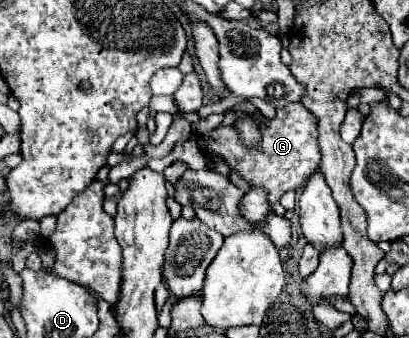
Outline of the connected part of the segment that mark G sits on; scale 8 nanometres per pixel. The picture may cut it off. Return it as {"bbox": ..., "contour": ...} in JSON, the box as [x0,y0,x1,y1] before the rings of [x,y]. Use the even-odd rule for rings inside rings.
{"bbox":[197,105,321,203],"contour":[[[301,105],[281,107],[273,119],[263,119],[259,123],[261,139],[257,145],[245,145],[239,131],[233,125],[219,125],[211,133],[199,135],[197,147],[201,153],[219,155],[225,165],[243,177],[251,187],[261,187],[267,191],[267,201],[275,203],[285,191],[297,191],[311,173],[319,167],[321,151],[317,147],[317,119]]]}

